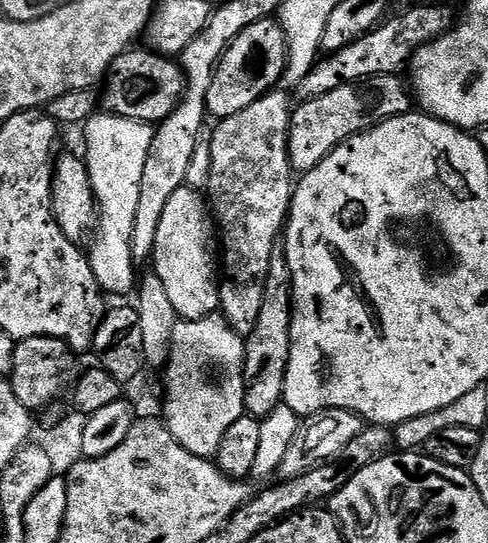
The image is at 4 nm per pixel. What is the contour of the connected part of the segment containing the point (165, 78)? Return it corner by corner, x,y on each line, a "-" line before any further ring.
152,49
137,50
124,51
109,67
109,74
103,80
103,107
108,114
131,117
135,121
156,125
163,122
179,105
181,94
185,91
185,75
181,71
180,62
174,61
170,56
159,55

